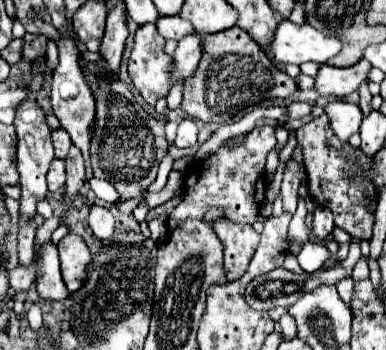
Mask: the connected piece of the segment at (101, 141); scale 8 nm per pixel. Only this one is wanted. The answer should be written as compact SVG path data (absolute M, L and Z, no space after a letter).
M88 64L84 76L96 96L96 124L90 146L90 160L96 178L108 180L122 196L122 200L136 198L156 180L160 160L168 150L164 138L166 120L156 120L148 116L128 86L120 80L108 80L102 74L94 74L94 64Z

